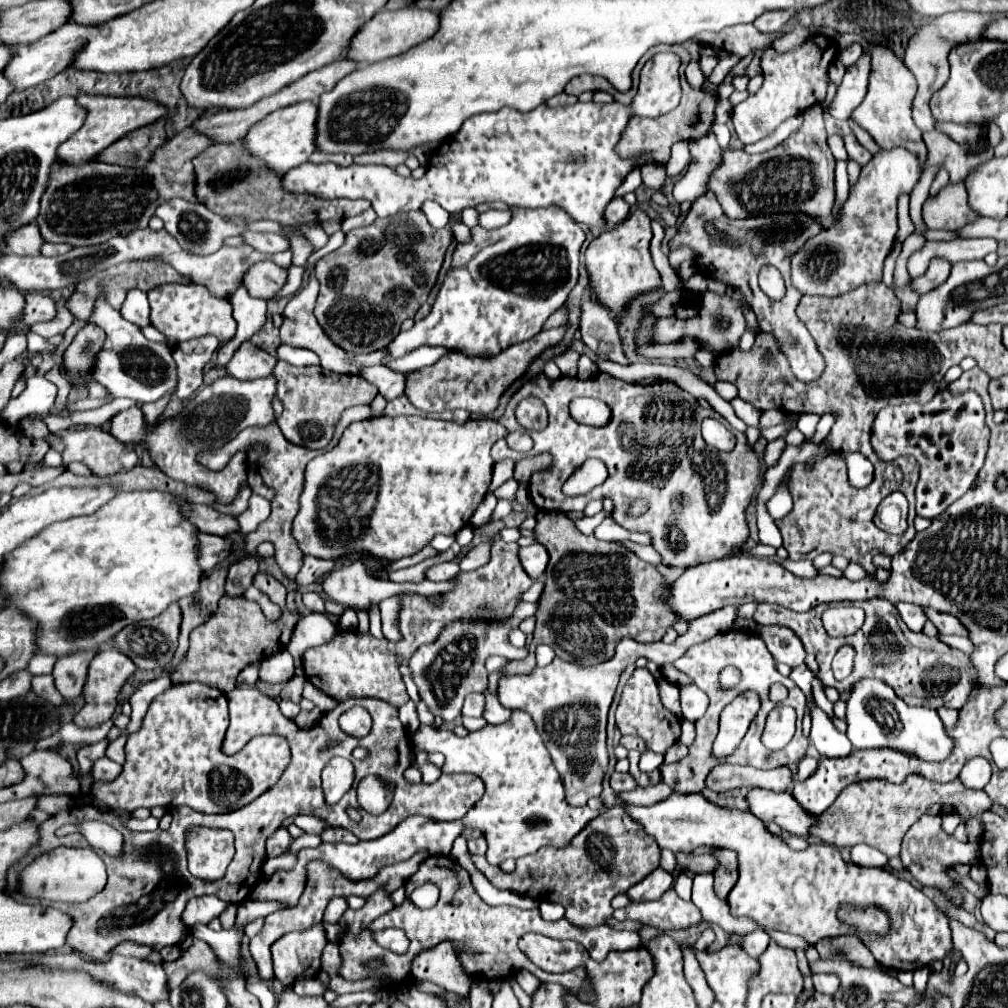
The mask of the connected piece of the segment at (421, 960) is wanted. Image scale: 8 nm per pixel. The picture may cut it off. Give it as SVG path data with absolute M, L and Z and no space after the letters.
M443 941L437 947L417 955L411 964L411 977L415 982L433 981L461 997L465 997L471 987L471 979L463 975L463 967L459 967L459 959L449 941Z

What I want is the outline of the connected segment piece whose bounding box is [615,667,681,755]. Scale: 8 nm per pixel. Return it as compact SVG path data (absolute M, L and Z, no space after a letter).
M643 667L643 669L635 669L633 675L629 677L627 685L623 687L621 693L621 701L617 705L615 711L615 719L617 719L617 727L621 731L621 735L635 735L641 737L647 743L647 749L653 753L665 753L681 735L679 729L679 719L673 716L660 702L657 681L653 675Z

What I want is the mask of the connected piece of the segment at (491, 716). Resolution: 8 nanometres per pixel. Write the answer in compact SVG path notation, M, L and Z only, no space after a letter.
M485 691L485 699L487 699L487 705L485 705L485 719L491 723L491 725L499 725L499 723L507 723L513 715L511 709L505 709L503 705L497 703L497 697L491 695L489 691Z

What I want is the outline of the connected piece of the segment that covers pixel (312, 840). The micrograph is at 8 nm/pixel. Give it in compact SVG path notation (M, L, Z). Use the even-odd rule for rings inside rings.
M304 834L300 837L294 838L289 851L293 854L298 853L301 849L304 848L315 848L321 844L321 838L318 835L314 834Z

